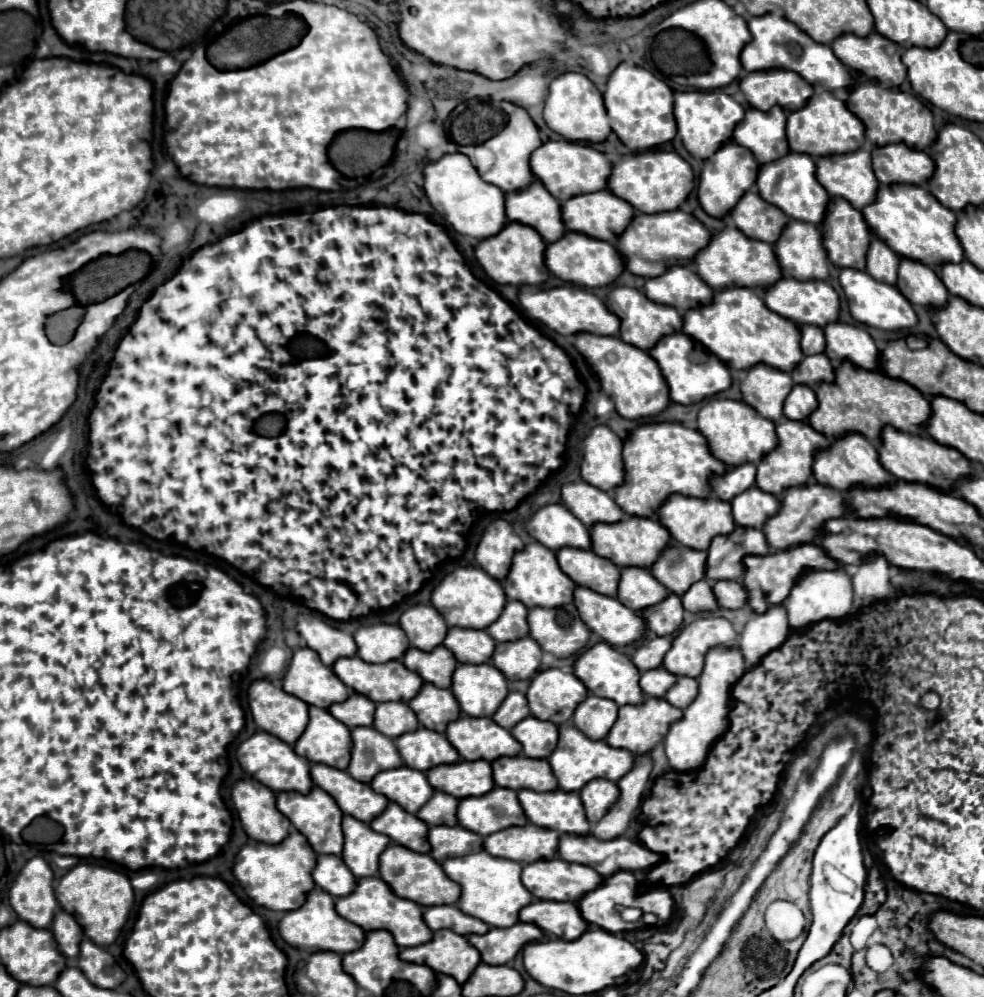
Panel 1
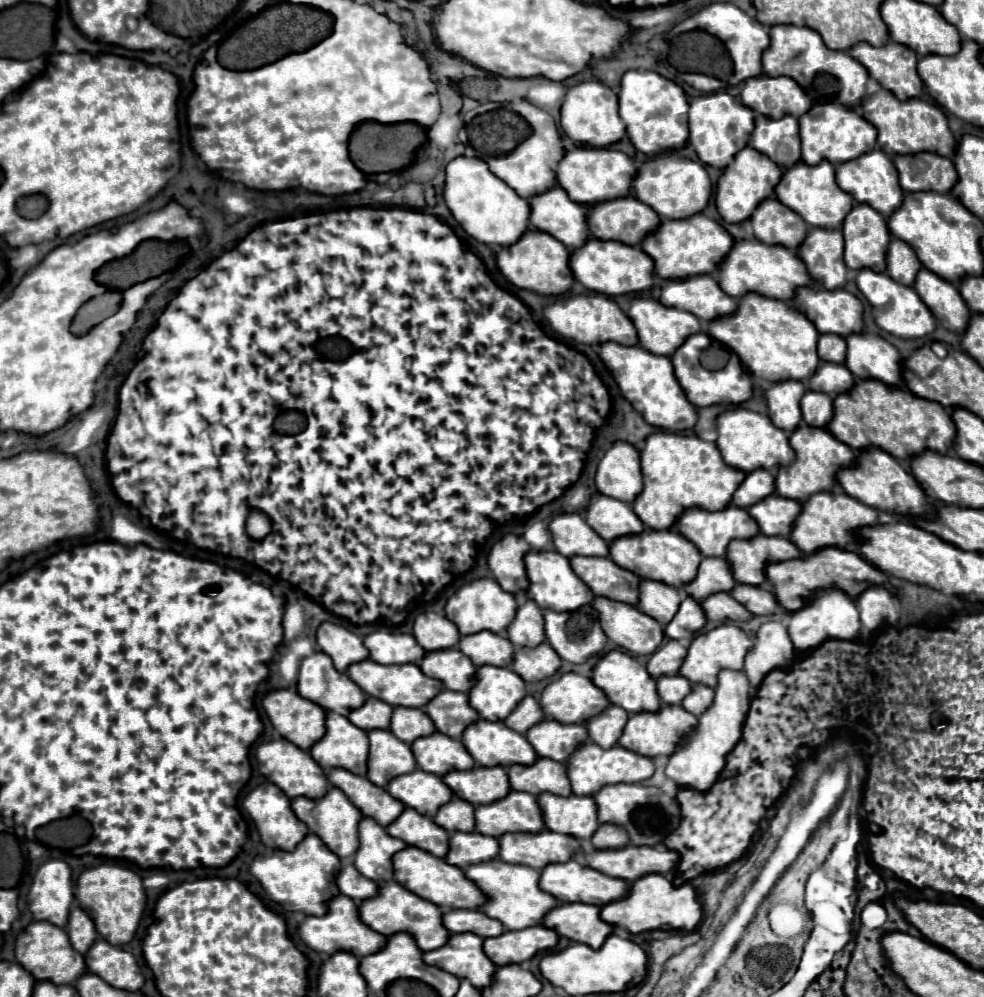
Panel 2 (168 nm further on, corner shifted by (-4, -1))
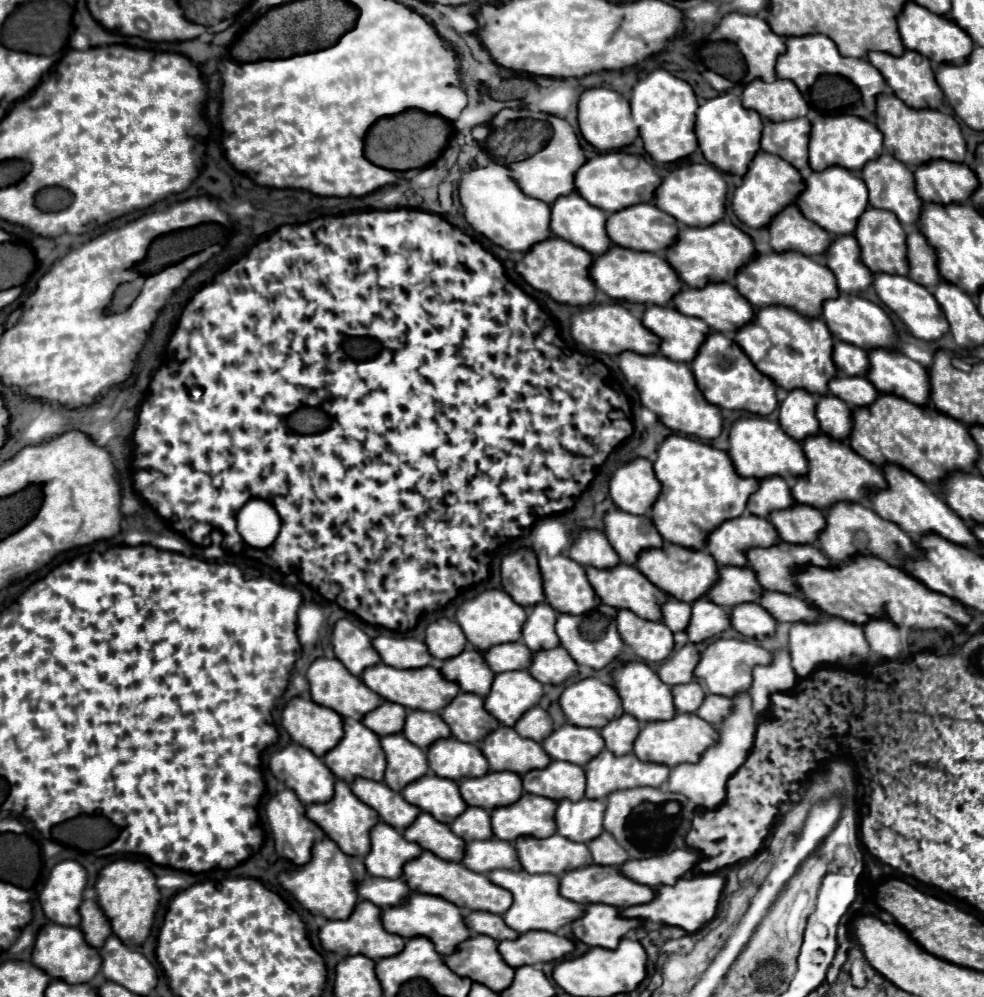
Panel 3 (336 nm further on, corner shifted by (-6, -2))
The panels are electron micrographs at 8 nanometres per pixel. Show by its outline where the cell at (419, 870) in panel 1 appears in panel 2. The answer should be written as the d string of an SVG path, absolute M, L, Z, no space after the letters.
M406 847L398 851L392 861L394 861L394 877L400 885L420 895L422 899L436 903L442 909L480 909L486 903L486 895L474 881L470 881L464 875L460 867L448 865L444 859L434 857L428 851L422 851L418 847Z

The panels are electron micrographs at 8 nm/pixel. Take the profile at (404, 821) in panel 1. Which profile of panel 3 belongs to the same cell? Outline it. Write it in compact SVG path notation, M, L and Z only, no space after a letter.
M420 812L418 818L402 832L402 836L410 842L416 842L420 848L436 854L442 860L460 862L464 856L464 840L452 834L452 830L434 820L428 812Z

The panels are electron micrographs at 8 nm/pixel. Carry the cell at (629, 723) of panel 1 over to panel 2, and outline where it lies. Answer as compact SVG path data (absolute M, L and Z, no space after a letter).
M662 705L662 709L658 713L636 713L628 719L624 733L620 737L620 745L644 755L644 757L658 757L658 755L672 755L680 745L682 739L686 739L686 735L690 731L694 731L694 727L698 725L698 719L688 713L684 707L680 705Z

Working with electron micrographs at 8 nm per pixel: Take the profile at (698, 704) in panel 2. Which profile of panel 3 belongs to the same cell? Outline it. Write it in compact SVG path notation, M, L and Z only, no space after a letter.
M706 694L702 706L696 710L696 714L710 722L712 726L720 724L720 720L724 720L724 716L728 716L728 708L732 708L732 700L726 696L716 696L716 694Z

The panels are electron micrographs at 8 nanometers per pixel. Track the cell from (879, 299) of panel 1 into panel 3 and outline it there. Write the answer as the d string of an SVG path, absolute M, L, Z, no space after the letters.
M874 274L874 288L878 298L902 320L902 324L906 326L906 330L920 340L938 340L946 330L948 330L948 322L936 302L936 298L932 296L930 290L926 290L924 286L912 282L908 276L892 276L892 274Z

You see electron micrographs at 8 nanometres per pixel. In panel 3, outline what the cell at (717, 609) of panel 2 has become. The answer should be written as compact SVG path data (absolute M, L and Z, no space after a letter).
M744 602L744 604L730 606L726 608L726 612L730 616L730 626L738 630L740 634L744 634L746 638L762 640L774 634L776 620L768 616L768 612L764 612L764 608L760 608L760 604L756 602Z

